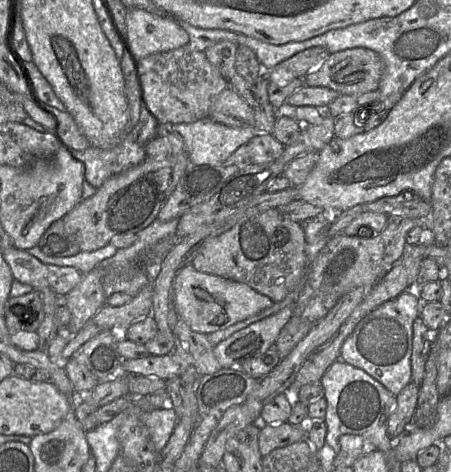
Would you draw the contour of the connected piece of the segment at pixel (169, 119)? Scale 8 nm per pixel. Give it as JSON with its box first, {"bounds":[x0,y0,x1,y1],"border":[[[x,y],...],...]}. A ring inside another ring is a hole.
{"bounds":[139,44,228,123],"border":[[[188,44],[139,59],[139,74],[143,88],[143,103],[159,123],[192,123],[209,117],[215,98],[228,87],[228,81],[207,60],[205,52],[194,50]]]}

